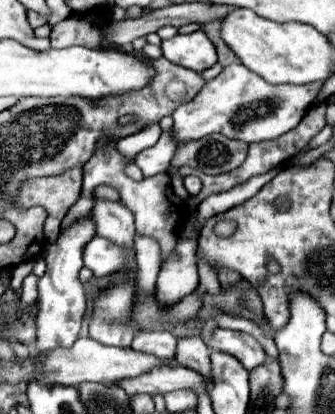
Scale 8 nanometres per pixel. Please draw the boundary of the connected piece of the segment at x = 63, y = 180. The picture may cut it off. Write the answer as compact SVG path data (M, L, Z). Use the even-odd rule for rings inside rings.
M73 168L61 176L35 178L31 188L19 192L19 206L43 206L49 214L45 222L47 242L55 242L59 236L59 224L67 210L77 202L81 194L81 170Z

